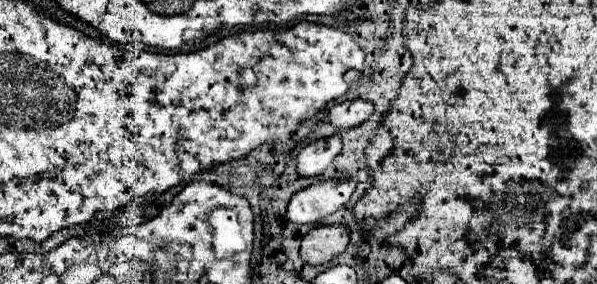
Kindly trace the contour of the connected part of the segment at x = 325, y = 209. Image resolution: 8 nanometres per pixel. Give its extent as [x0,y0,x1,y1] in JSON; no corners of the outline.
[286,180,356,224]

